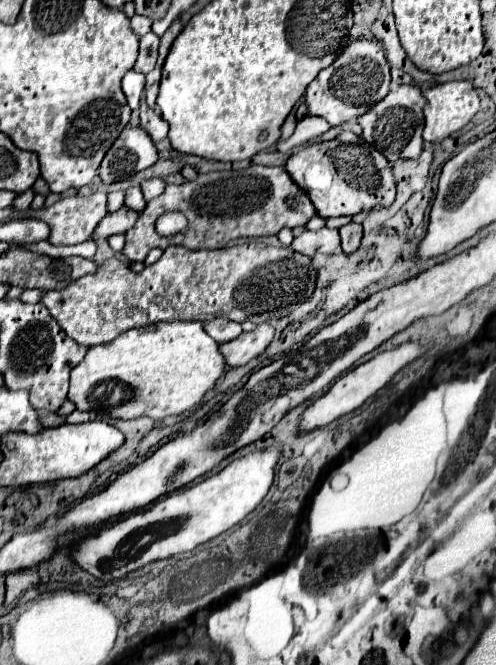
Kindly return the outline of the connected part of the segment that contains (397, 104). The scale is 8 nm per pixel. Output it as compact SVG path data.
M400 85L392 89L380 103L376 103L366 115L358 119L364 141L374 145L390 163L398 159L416 159L422 153L424 105L426 105L426 99L416 85Z

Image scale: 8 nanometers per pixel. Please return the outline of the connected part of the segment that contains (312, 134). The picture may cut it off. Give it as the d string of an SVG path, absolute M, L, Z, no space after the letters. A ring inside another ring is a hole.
M306 115L302 121L298 121L296 129L294 129L294 135L282 143L278 143L278 151L280 153L292 153L298 145L310 141L310 139L316 139L320 137L322 133L326 133L330 127L328 123L324 123L324 119L320 117L310 117Z

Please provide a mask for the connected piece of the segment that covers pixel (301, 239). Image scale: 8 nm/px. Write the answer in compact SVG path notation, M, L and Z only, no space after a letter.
M304 229L304 233L300 233L294 243L292 243L292 249L302 253L302 255L308 255L308 257L314 257L316 253L324 253L324 255L332 255L336 249L340 247L340 237L338 237L338 231L336 229L320 229L320 231L308 231Z

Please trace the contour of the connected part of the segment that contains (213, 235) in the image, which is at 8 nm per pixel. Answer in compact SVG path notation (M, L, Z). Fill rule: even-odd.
M250 165L240 171L206 173L182 185L166 185L164 193L152 199L140 213L136 225L126 231L126 247L122 253L128 261L144 261L152 249L166 249L168 245L182 245L186 249L220 249L238 237L276 235L284 227L306 227L314 215L316 209L308 199L308 193L292 181L284 167ZM174 209L184 211L188 217L188 231L174 237L160 237L154 229L156 217Z

